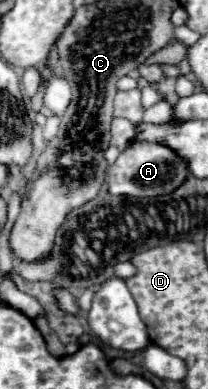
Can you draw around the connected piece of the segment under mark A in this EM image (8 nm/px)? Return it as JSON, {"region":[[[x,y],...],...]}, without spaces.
{"region":[[[132,142],[118,160],[110,166],[110,178],[108,178],[108,190],[110,194],[122,194],[122,196],[138,196],[138,198],[152,198],[170,194],[170,190],[176,190],[188,176],[186,164],[166,146],[150,144],[150,142]]]}

